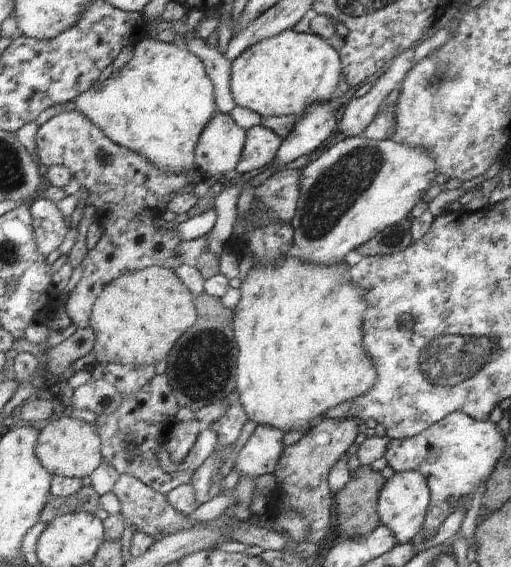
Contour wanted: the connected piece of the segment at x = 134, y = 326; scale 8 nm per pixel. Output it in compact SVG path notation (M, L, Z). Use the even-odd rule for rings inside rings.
M152 266L146 270L127 272L121 278L114 280L98 298L90 320L90 327L96 332L93 351L98 364L154 366L161 360L167 360L180 338L198 322L199 314L194 300L195 296L176 276L175 270L166 267Z

